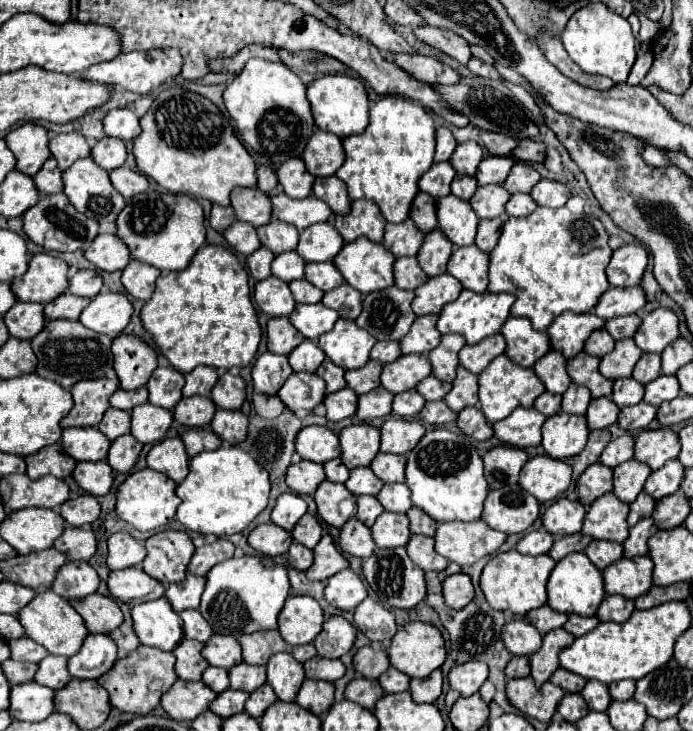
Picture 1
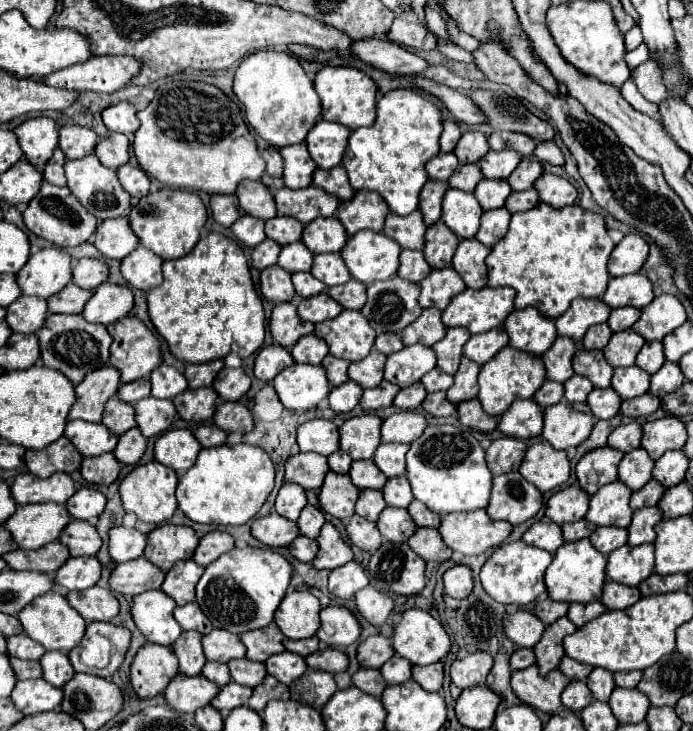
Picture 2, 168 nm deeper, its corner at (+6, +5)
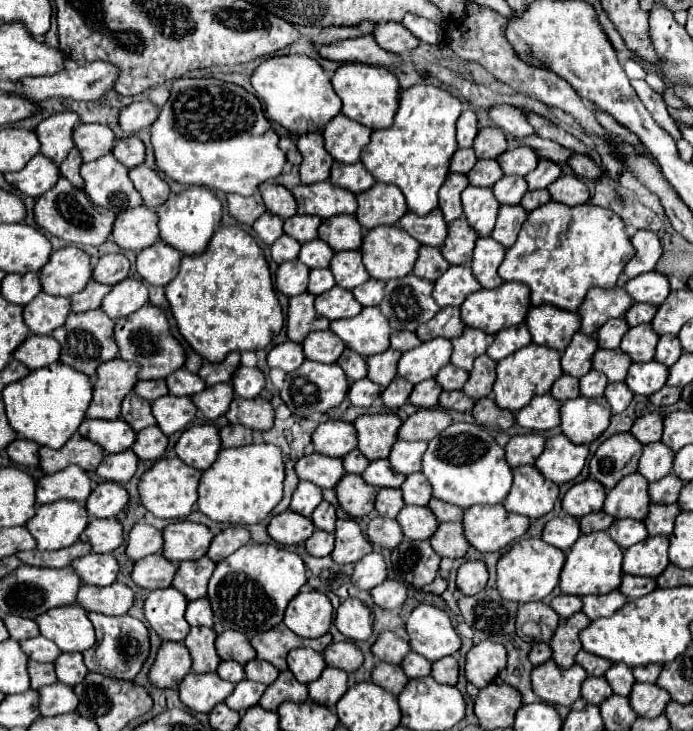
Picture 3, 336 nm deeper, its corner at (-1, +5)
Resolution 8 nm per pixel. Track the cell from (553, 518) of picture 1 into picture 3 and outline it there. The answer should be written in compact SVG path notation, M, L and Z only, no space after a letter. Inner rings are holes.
M587 478L565 492L561 508L573 518L583 518L591 512L599 512L603 508L603 502L605 502L605 488L599 482Z

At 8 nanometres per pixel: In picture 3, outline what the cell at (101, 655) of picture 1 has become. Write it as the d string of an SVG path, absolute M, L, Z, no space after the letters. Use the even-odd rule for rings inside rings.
M91 612L89 620L95 626L97 642L95 642L95 646L91 650L83 652L83 660L85 660L87 668L91 672L99 672L103 676L133 680L137 676L137 672L141 670L147 654L149 654L147 626L141 620L131 618L129 614L125 614L125 616L105 616L105 614Z

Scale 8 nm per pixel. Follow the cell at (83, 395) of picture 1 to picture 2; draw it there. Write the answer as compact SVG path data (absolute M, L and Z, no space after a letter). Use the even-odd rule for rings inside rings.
M104 366L86 374L86 378L76 386L76 404L72 406L68 420L80 418L86 422L102 422L104 404L120 388L120 370L114 366Z

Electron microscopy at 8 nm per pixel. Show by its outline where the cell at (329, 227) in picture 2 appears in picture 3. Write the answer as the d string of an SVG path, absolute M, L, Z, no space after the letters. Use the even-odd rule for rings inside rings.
M335 216L327 218L319 226L319 238L331 246L333 252L357 250L361 246L361 226L355 222L355 216Z

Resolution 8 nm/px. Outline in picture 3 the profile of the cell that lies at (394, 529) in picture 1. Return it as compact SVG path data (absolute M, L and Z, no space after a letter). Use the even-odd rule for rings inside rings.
M405 506L397 514L397 522L403 530L403 536L409 540L429 540L437 526L433 514L419 506Z

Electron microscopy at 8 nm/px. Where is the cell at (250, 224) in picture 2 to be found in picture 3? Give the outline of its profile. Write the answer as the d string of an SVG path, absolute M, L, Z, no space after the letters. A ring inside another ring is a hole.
M265 212L253 222L253 230L261 242L273 244L279 236L283 236L283 220L271 212Z

